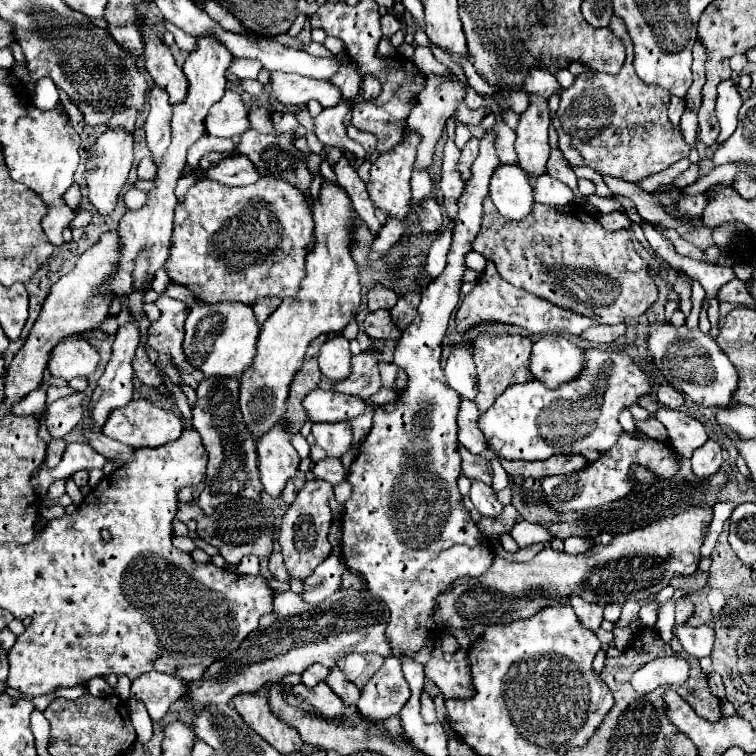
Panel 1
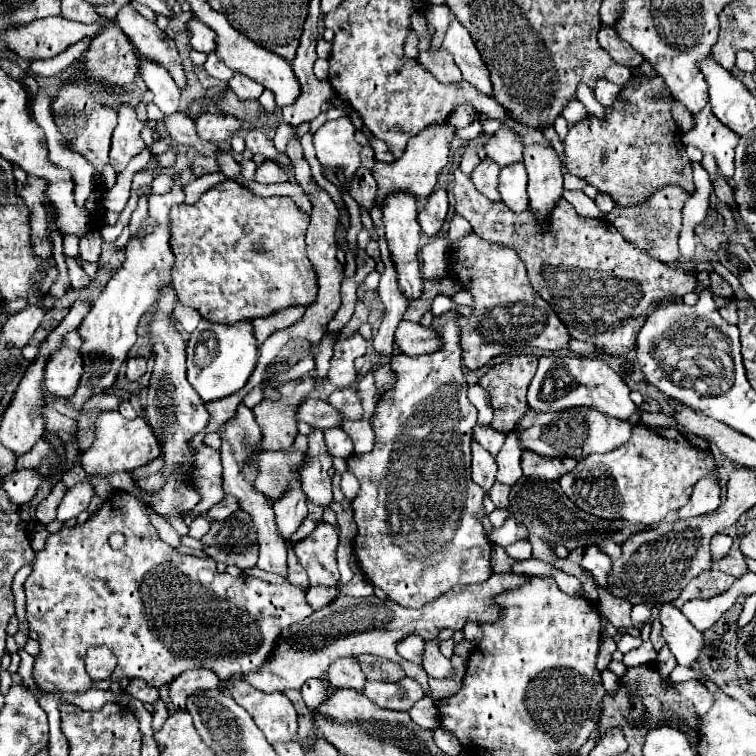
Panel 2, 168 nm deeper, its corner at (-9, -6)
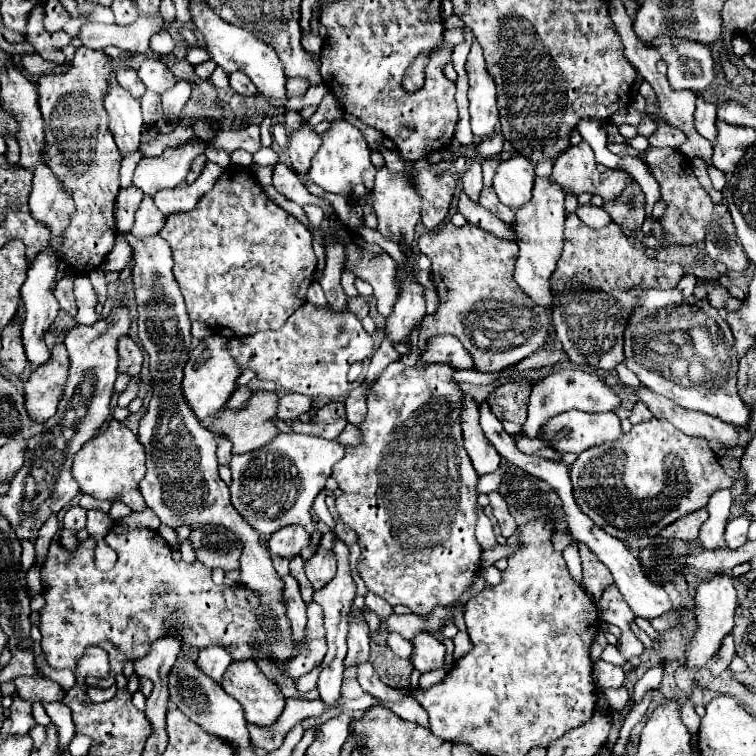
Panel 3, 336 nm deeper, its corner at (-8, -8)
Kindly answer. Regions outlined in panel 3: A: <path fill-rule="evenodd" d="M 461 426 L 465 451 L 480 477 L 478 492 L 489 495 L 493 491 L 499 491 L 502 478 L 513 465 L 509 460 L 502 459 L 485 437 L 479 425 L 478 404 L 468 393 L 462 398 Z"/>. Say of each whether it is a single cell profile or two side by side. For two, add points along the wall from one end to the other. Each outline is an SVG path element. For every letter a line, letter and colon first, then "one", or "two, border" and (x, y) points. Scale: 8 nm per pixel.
A: two, border (502, 459), (496, 470), (479, 476)

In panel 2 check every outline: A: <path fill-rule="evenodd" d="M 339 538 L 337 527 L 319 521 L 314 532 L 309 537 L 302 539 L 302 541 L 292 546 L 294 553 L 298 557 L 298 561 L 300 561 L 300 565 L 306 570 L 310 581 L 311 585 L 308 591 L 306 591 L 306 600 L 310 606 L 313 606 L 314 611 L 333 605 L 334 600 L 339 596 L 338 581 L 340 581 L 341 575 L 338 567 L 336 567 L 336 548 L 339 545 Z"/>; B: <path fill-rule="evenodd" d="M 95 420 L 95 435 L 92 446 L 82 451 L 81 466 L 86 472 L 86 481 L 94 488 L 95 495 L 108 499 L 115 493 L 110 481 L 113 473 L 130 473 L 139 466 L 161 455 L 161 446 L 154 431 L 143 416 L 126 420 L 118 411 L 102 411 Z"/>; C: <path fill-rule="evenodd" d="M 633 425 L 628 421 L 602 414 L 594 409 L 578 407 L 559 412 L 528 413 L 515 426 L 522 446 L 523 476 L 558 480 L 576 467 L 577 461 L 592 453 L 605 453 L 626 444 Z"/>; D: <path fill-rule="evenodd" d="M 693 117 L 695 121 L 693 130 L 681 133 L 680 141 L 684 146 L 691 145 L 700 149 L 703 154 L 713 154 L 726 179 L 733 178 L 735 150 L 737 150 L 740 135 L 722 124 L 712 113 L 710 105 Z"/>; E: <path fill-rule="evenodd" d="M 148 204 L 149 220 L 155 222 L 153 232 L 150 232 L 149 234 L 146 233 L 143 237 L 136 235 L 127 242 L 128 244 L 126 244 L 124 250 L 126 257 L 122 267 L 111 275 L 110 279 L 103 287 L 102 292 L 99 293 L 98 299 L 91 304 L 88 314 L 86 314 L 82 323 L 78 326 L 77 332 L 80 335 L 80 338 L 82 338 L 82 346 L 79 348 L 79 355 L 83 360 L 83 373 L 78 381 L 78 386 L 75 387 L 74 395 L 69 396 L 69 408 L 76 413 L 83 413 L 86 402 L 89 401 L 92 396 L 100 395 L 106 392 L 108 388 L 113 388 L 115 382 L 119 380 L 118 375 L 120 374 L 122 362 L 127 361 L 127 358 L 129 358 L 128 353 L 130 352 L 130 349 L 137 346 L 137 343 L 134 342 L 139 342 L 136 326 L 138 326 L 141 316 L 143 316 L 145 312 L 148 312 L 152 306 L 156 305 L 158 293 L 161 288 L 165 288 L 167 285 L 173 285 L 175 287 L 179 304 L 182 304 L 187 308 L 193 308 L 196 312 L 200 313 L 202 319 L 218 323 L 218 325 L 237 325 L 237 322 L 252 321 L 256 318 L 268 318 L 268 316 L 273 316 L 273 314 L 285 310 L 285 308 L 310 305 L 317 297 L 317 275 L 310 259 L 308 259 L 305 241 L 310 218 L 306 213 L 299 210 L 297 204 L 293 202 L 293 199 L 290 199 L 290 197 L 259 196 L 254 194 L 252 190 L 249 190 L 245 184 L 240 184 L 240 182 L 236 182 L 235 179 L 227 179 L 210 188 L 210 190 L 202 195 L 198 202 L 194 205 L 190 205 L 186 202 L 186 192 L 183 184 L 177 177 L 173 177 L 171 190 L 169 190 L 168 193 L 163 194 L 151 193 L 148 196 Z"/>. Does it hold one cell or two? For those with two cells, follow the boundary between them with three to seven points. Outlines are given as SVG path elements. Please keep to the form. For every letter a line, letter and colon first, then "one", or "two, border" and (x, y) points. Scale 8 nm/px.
A: two, border (337, 584), (323, 585), (310, 585)
B: one
C: two, border (523, 449), (532, 449), (536, 453), (550, 457), (568, 456), (576, 461)
D: one
E: two, border (185, 202), (176, 204), (168, 214), (168, 241), (174, 259), (170, 271), (171, 284)

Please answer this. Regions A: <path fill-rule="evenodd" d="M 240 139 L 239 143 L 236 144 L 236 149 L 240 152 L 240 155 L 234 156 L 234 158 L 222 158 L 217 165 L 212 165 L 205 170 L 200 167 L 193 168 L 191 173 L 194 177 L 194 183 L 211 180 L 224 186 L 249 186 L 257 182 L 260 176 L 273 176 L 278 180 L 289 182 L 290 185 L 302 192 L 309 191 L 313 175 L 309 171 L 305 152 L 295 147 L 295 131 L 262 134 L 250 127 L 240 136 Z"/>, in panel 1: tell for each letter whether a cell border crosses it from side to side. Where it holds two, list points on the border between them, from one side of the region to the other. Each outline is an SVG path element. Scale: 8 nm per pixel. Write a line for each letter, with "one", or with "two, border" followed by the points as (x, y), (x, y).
A: two, border (240, 155), (243, 154), (260, 175)

